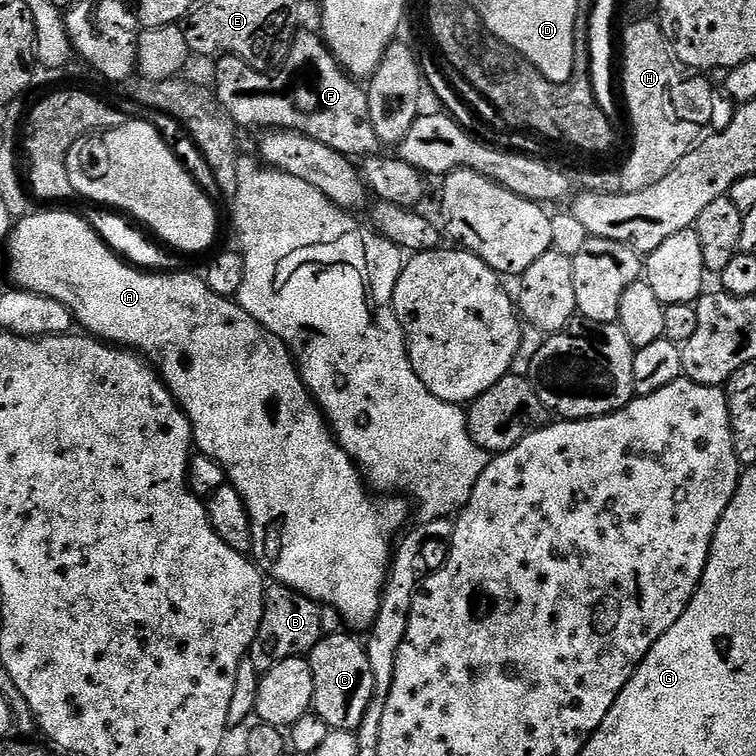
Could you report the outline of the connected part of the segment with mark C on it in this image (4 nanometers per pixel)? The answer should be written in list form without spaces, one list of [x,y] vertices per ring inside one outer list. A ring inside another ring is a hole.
[[[328,634],[325,635],[320,641],[318,641],[311,650],[313,657],[320,656],[320,668],[318,664],[318,704],[321,704],[321,708],[318,708],[318,714],[326,721],[335,721],[334,718],[337,716],[338,719],[344,720],[349,716],[352,722],[359,721],[360,717],[364,715],[364,707],[372,701],[372,695],[374,694],[374,674],[370,670],[370,658],[368,657],[367,647],[363,643],[360,644],[352,636],[344,636],[345,634]]]

